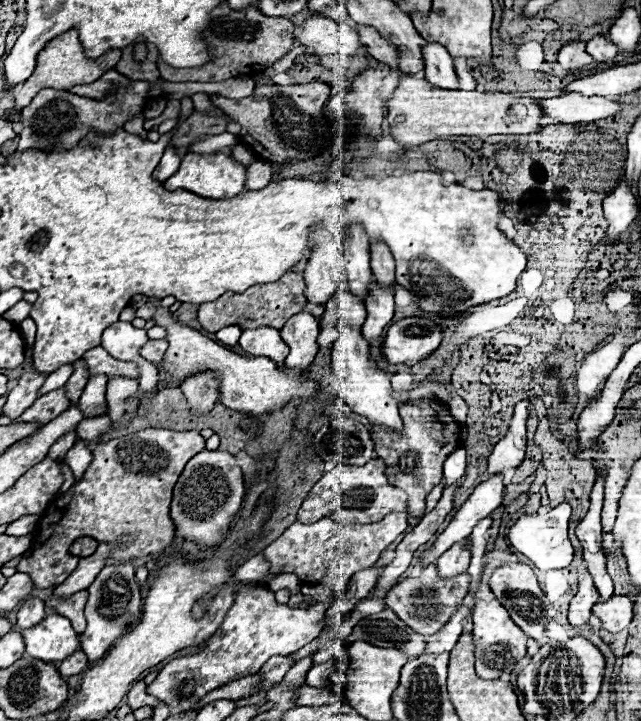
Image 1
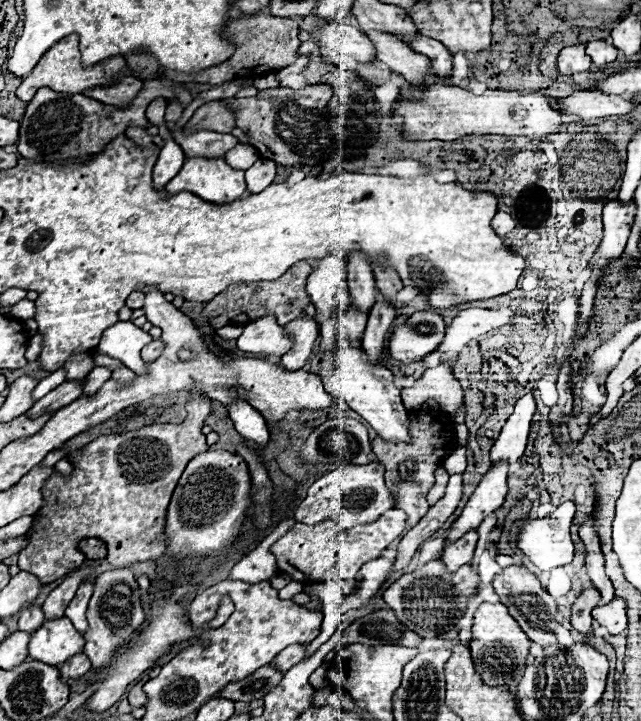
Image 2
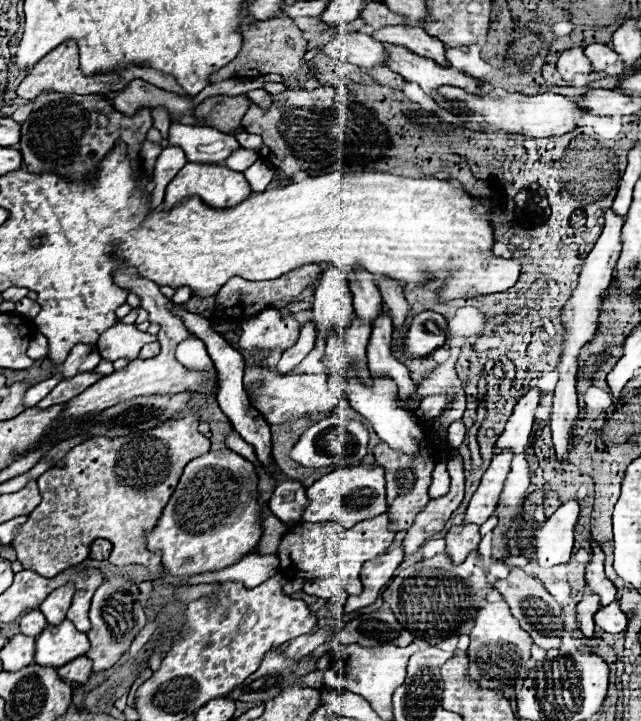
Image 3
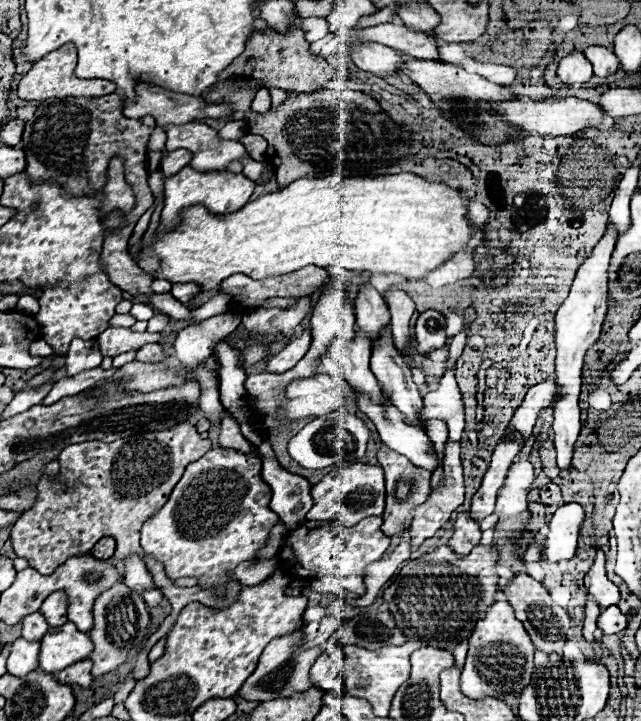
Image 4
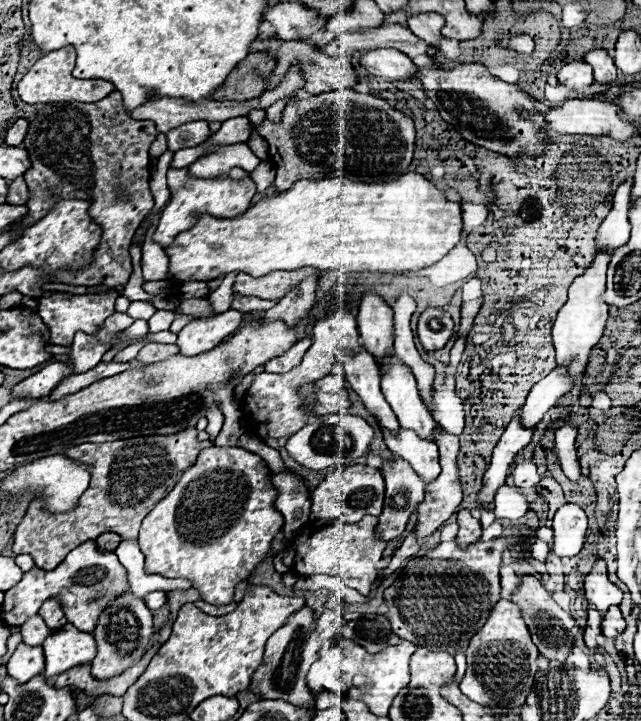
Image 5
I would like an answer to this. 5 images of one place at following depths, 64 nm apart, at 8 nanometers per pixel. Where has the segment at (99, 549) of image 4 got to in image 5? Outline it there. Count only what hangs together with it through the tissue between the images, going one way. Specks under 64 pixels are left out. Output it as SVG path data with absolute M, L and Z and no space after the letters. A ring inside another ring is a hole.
M108 532L108 534L100 534L96 540L98 540L98 546L102 550L116 550L116 546L120 542L120 536L114 534L114 532Z

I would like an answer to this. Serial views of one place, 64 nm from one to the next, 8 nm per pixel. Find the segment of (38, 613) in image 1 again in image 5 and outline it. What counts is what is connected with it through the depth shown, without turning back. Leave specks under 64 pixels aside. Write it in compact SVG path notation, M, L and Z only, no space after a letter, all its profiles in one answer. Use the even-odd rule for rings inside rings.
M40 616L30 618L20 630L22 630L24 642L30 646L42 646L42 642L52 634L52 630L44 624L44 620Z

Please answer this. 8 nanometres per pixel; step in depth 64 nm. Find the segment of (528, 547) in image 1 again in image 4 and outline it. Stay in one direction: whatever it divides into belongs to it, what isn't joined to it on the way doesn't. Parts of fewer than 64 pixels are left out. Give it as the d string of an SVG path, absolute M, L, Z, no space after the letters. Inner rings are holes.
M570 502L560 506L550 520L548 540L544 544L544 560L560 562L574 558L582 522L584 522L584 510L580 504Z

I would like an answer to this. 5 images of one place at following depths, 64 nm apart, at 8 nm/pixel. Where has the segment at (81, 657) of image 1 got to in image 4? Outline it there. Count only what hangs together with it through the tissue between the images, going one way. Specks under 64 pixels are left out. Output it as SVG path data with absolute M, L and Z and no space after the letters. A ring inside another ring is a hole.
M82 660L82 662L76 662L68 668L64 668L62 672L58 672L56 678L58 678L60 684L76 684L76 686L82 686L82 688L90 688L92 686L90 670L92 670L92 662Z

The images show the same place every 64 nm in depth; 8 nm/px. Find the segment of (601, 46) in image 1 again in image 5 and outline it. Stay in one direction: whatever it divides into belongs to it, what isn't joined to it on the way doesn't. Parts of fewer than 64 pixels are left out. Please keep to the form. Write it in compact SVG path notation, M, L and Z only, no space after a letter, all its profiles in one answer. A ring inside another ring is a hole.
M592 50L584 56L584 62L592 66L594 80L598 84L612 84L616 80L616 66L614 60L608 56L606 50Z

